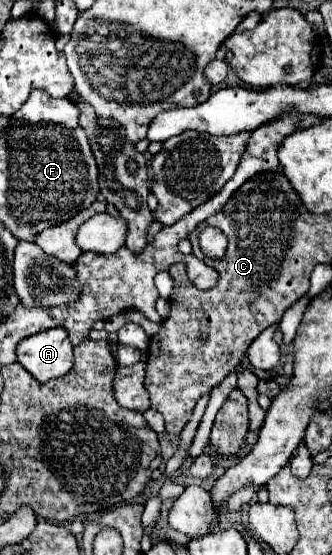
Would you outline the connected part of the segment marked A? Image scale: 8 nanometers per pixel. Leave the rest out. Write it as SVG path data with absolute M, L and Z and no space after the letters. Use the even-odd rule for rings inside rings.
M52 328L24 338L16 346L16 360L42 384L64 376L74 364L66 330Z

